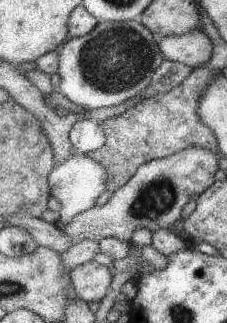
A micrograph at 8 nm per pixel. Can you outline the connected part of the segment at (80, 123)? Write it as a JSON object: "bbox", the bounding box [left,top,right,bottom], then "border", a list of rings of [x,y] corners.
{"bbox":[69,117,106,154],"border":[[[82,117],[70,128],[69,139],[75,151],[89,154],[106,143],[106,134],[99,121]]]}

